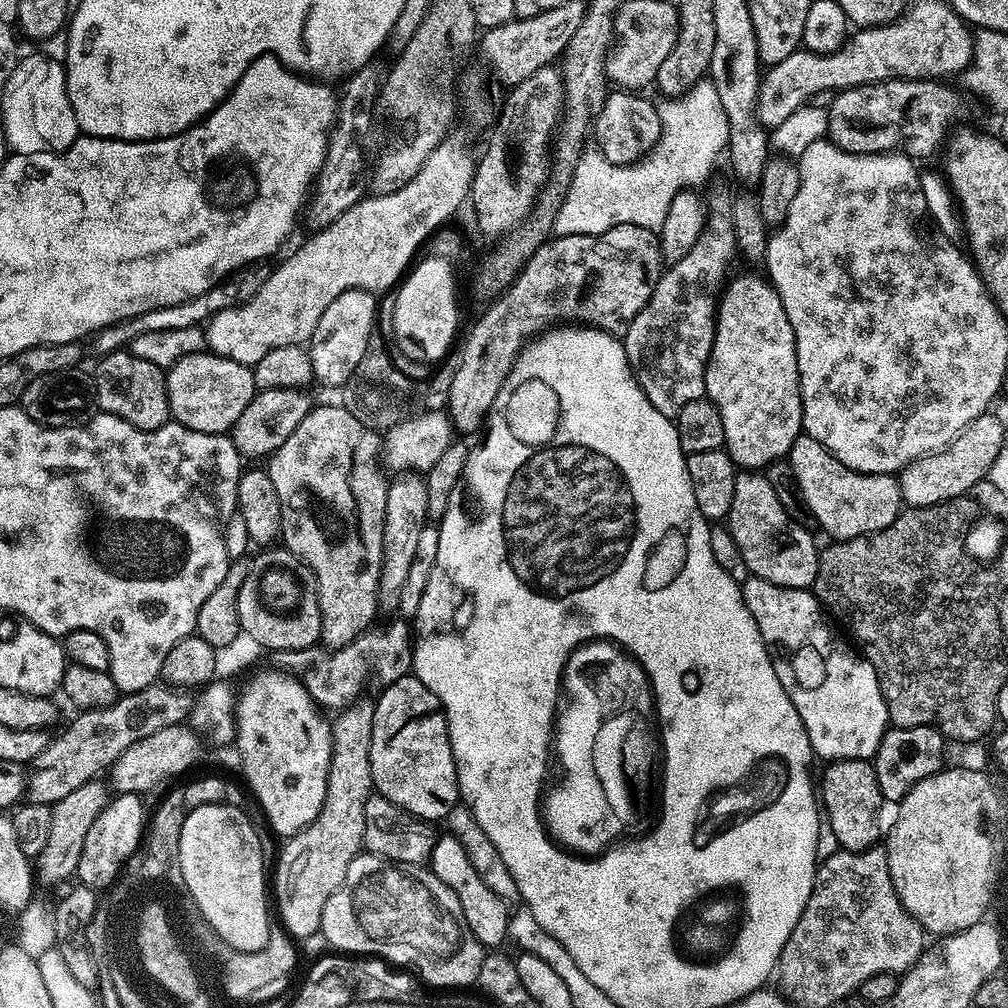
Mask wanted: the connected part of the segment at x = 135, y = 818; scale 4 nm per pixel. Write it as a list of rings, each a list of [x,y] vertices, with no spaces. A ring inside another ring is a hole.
[[[121,792],[109,799],[108,805],[102,814],[94,820],[94,826],[90,826],[90,834],[86,834],[86,846],[82,846],[82,858],[78,858],[75,879],[85,888],[93,890],[108,890],[117,881],[117,877],[124,871],[125,864],[136,853],[145,838],[146,812],[144,816],[144,804],[135,792]]]

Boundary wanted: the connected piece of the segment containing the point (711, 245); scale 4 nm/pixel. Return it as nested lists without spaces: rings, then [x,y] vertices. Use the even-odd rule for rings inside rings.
[[[732,200],[711,201],[706,212],[706,223],[702,234],[690,246],[690,254],[686,258],[669,263],[661,271],[660,280],[654,286],[646,306],[628,324],[622,333],[622,343],[626,350],[628,364],[640,389],[650,398],[650,402],[663,416],[675,418],[686,402],[694,402],[705,395],[706,366],[712,353],[712,343],[716,333],[716,306],[718,293],[725,283],[724,271],[738,249],[735,240],[734,226],[731,222]]]

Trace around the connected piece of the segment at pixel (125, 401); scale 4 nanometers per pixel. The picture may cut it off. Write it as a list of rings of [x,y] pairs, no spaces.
[[[130,350],[110,352],[101,355],[99,360],[96,384],[94,380],[94,404],[99,411],[114,414],[142,430],[154,430],[169,423],[165,369],[138,358]]]

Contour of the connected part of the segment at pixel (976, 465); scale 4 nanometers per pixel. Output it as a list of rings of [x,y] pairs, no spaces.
[[[992,415],[974,418],[974,422],[965,426],[947,448],[923,456],[899,473],[900,493],[907,507],[944,504],[947,499],[958,498],[966,493],[975,483],[983,481],[989,475],[988,471],[995,466],[996,459],[1004,448],[1004,424]]]

